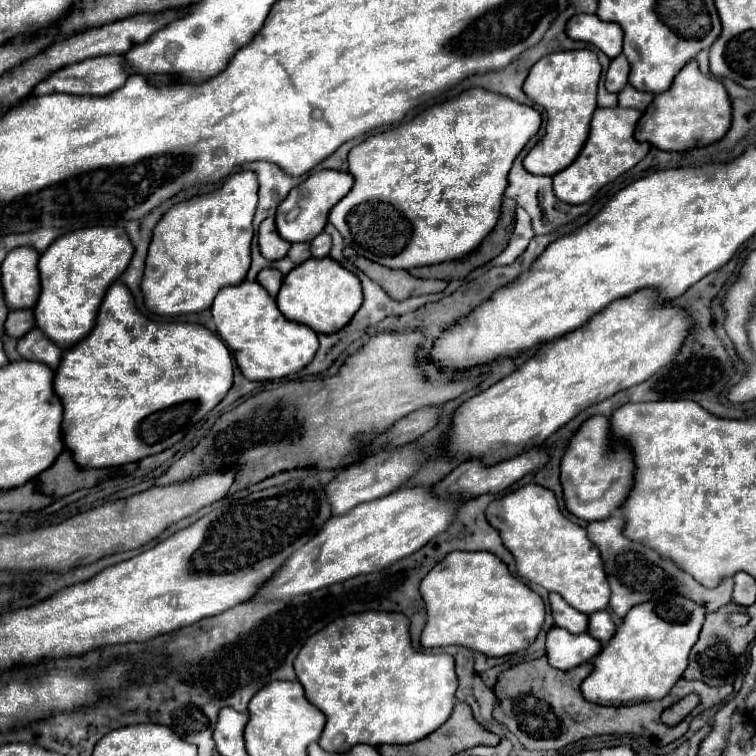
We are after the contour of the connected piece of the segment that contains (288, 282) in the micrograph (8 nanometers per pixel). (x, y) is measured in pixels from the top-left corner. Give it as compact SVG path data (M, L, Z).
M330 257L322 259L308 259L296 265L282 283L280 293L276 295L278 309L284 317L294 323L302 323L310 327L314 333L336 333L340 331L360 309L362 305L362 287L354 273L344 269L338 261Z

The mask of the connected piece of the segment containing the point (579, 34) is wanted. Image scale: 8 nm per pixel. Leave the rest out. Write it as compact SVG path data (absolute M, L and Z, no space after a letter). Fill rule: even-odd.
M574 15L566 23L566 35L574 41L584 41L596 45L610 59L622 53L622 29L620 25L606 23L596 15Z

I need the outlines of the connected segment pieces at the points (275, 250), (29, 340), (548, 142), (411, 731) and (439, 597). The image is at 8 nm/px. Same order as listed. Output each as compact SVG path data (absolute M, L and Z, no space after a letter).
M266 219L260 225L258 231L258 245L260 245L260 253L268 259L268 261L278 261L282 257L286 257L290 243L284 241L274 225L274 219Z
M38 327L30 329L24 337L20 337L18 353L22 359L44 363L50 369L56 369L60 365L60 357L62 357L62 349L56 347Z
M590 49L552 53L552 55L542 57L530 69L524 91L534 103L546 109L548 125L546 125L546 135L530 149L530 153L522 161L528 173L534 173L534 175L554 173L556 175L578 157L590 131L592 113L596 111L596 91L598 91L600 71L602 67L598 63L598 57Z
M374 611L334 619L330 625L306 639L306 645L302 645L294 661L294 669L298 681L304 685L306 697L326 715L326 725L318 745L332 753L350 751L358 743L414 743L438 729L438 725L450 717L456 703L454 691L458 681L454 659L442 653L414 651L408 635L408 617L402 613Z
M452 551L438 561L420 581L426 603L426 627L420 635L422 647L462 645L488 657L504 657L534 643L544 623L544 603L538 593L512 577L508 567L492 553L466 555Z

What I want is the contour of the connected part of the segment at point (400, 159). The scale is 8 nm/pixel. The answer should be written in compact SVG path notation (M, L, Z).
M474 87L470 91L464 91L458 97L448 99L446 103L432 105L424 113L416 115L412 121L406 121L396 129L372 135L348 153L348 165L350 165L350 175L354 177L354 187L342 201L338 201L338 205L334 205L328 221L340 231L346 245L350 245L358 255L362 255L370 261L376 261L380 265L386 265L390 269L412 269L412 267L424 267L424 265L436 265L436 263L444 263L444 261L462 259L468 253L472 253L484 241L484 237L494 229L498 215L500 215L502 195L504 195L504 189L508 185L506 177L508 177L510 165L516 159L516 155L524 149L524 145L538 133L540 123L542 123L542 117L534 107L522 105L522 103L518 103L506 95L498 95L498 93L486 91L482 87Z

